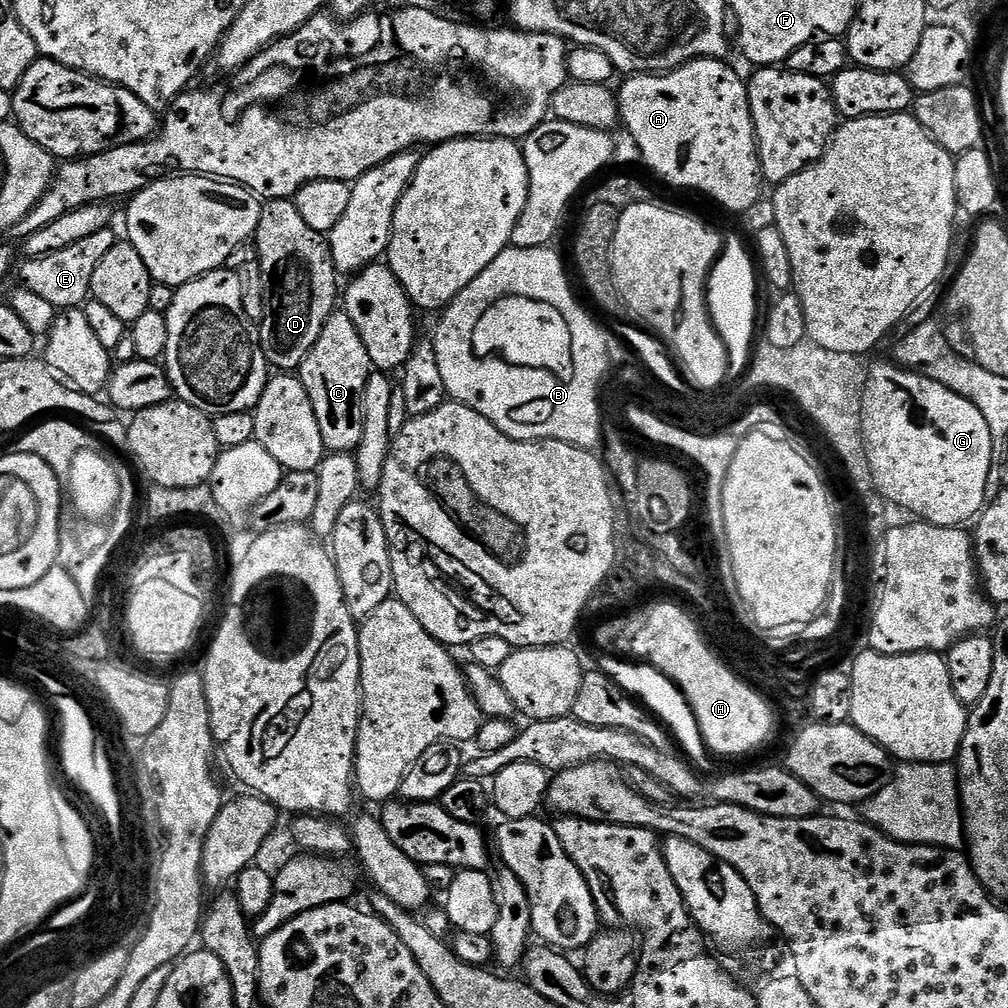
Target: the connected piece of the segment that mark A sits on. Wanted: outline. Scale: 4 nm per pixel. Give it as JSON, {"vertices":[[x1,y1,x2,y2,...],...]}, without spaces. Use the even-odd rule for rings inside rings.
{"vertices":[[705,58,702,60,692,60,689,64,683,64,673,72,661,72,659,74,632,74,621,88,618,88,618,103,620,105,620,118,623,127,628,127,628,132,632,135,632,140,636,143,636,148,640,151,640,156,665,180,668,184,673,184,676,188,693,188,696,192,701,192,704,196,709,196,716,204,721,204,728,212,748,212,756,204,756,199,760,196,760,153,756,147,756,128,752,125,752,111,748,101,748,85,732,68,724,65,725,61,720,58]]}

